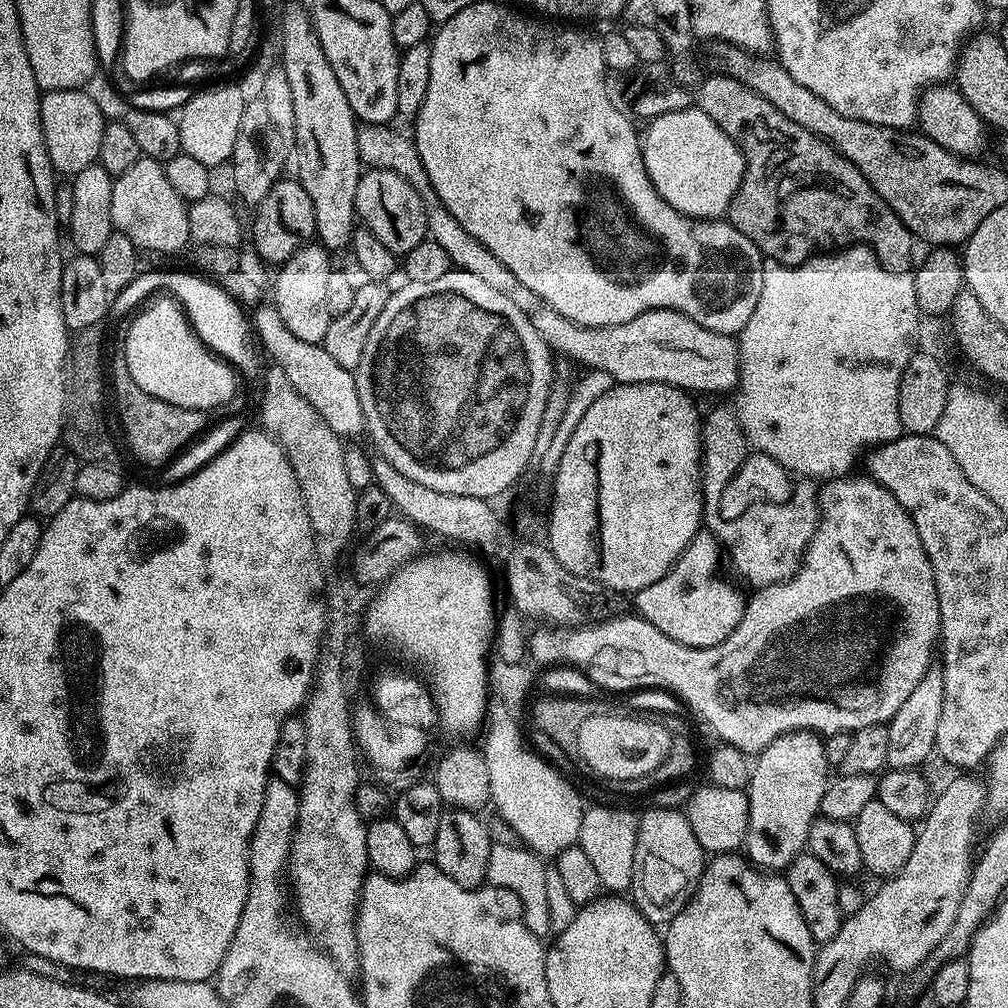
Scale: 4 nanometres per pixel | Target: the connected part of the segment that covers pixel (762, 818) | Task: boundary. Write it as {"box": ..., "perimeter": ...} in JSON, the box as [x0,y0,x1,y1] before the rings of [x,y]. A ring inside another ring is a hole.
{"box":[742,732,830,870],"perimeter":[[[788,732],[774,738],[755,757],[750,768],[746,795],[748,798],[748,833],[742,845],[747,859],[761,870],[784,870],[794,857],[805,851],[808,831],[818,818],[822,794],[830,779],[823,739],[815,732]]]}

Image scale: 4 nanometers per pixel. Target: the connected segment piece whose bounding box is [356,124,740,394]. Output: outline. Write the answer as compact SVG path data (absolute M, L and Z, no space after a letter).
M364 124L357 127L356 141L361 161L368 168L385 168L402 174L402 178L406 178L410 186L414 186L414 190L418 190L418 194L424 200L424 208L428 211L428 236L436 240L438 246L445 248L446 254L450 254L453 265L459 271L474 274L477 278L482 278L482 282L486 282L494 290L502 290L502 294L506 294L506 298L510 298L510 302L514 302L514 306L518 306L518 310L522 310L522 314L530 318L534 330L542 334L542 338L553 353L561 352L562 355L569 356L570 359L577 360L580 364L585 364L585 369L610 374L616 384L673 384L675 388L682 388L689 394L728 391L731 393L739 385L740 346L737 337L706 330L706 326L698 326L694 318L678 310L651 308L638 314L638 318L630 322L622 322L618 326L609 328L587 328L570 322L570 318L558 314L558 310L542 302L538 294L534 294L532 290L526 290L526 286L522 286L522 282L518 282L518 278L514 278L514 274L510 274L510 270L506 270L506 266L502 266L502 262L498 262L498 258L494 258L494 254L490 254L490 250L486 250L482 242L478 242L478 238L466 234L466 230L454 218L454 214L450 214L444 203L436 196L436 191L433 190L432 183L429 182L426 170L422 166L422 158L418 154L415 143L411 139L403 140L398 133L391 132L392 130L391 127L382 124Z

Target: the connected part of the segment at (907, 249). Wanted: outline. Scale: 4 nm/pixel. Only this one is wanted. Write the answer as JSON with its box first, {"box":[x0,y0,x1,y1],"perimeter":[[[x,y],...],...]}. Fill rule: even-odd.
{"box":[698,74,914,274],"perimeter":[[[727,74],[716,75],[720,76],[705,75],[703,79],[701,79],[698,85],[698,93],[700,92],[698,107],[739,146],[740,152],[744,156],[744,177],[726,213],[730,223],[732,223],[739,232],[746,234],[746,238],[750,238],[750,242],[754,242],[754,246],[758,246],[761,253],[763,253],[767,259],[777,260],[779,264],[787,264],[789,266],[804,264],[814,256],[835,252],[842,248],[850,248],[854,244],[866,244],[874,249],[878,262],[883,268],[890,270],[890,274],[912,272],[914,268],[914,260],[912,264],[912,244],[914,245],[912,232],[901,222],[898,218],[898,214],[894,214],[894,210],[890,210],[890,206],[887,202],[873,190],[870,186],[870,182],[866,182],[866,178],[863,174],[860,173],[841,152],[836,151],[831,144],[825,142],[825,140],[816,135],[816,133],[806,130],[802,126],[798,126],[798,122],[790,122],[790,118],[786,118],[786,114],[782,114],[777,108],[770,106],[770,102],[766,102],[766,98],[762,98],[754,90],[750,90],[742,82],[738,82],[732,76]]]}

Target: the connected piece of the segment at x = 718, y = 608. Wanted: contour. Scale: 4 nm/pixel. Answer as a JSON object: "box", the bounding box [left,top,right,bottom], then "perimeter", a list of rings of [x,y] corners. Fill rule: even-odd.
{"box":[635,530,746,648],"perimeter":[[[701,530],[694,534],[690,546],[676,559],[671,570],[658,582],[635,593],[635,611],[646,622],[650,622],[666,638],[682,642],[682,646],[705,648],[718,646],[742,622],[746,603],[745,593],[740,593],[728,580],[719,576],[722,564],[722,545],[711,531]]]}

